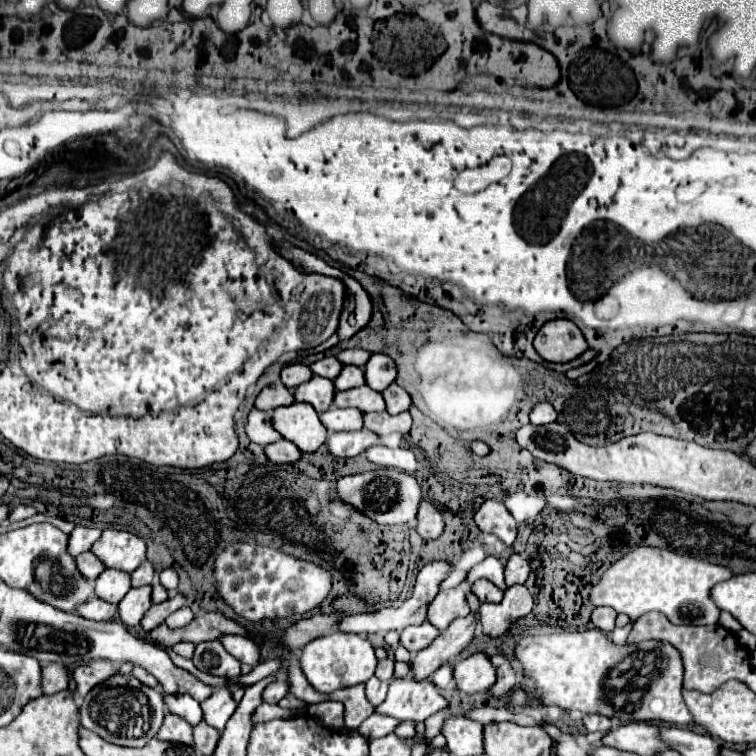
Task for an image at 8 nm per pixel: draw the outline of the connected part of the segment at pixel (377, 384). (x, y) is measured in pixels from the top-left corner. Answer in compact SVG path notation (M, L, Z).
M372 354L370 362L366 362L364 366L364 374L366 374L366 384L372 390L382 392L396 380L398 368L388 354Z

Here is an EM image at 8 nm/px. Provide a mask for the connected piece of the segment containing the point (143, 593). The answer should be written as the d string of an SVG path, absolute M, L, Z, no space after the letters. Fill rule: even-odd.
M140 586L140 588L132 588L122 602L118 604L120 608L120 620L132 628L138 626L142 616L146 614L146 610L152 606L152 586Z

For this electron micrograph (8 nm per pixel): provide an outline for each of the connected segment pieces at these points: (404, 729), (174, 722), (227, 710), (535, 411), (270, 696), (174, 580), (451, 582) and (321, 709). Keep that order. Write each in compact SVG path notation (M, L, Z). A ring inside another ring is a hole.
M402 720L394 728L394 734L400 736L400 738L412 738L412 736L416 736L416 722L414 720Z
M166 714L162 728L158 730L158 738L166 742L180 742L180 744L192 744L192 726L176 716L176 714Z
M218 686L200 706L204 710L204 720L222 732L230 714L234 714L236 702L228 686Z
M536 402L534 408L530 410L530 422L536 426L542 426L554 420L556 420L556 410L550 402Z
M276 680L276 682L266 686L266 690L262 692L262 700L270 702L270 704L276 704L280 698L284 698L288 694L288 690L290 690L288 680Z
M164 570L160 572L160 584L166 588L166 590L174 590L178 586L178 574L174 570Z
M452 570L452 572L442 580L440 588L442 588L442 590L446 590L446 588L456 588L458 584L464 582L464 578L466 578L464 572L460 572L460 570Z
M322 702L308 706L308 712L312 718L320 720L330 730L342 730L344 728L344 706L340 702Z

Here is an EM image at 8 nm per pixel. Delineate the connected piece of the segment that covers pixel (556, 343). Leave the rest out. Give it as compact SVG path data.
M566 318L550 320L546 322L536 338L534 338L536 352L550 362L568 362L576 356L580 356L588 344L580 328Z

